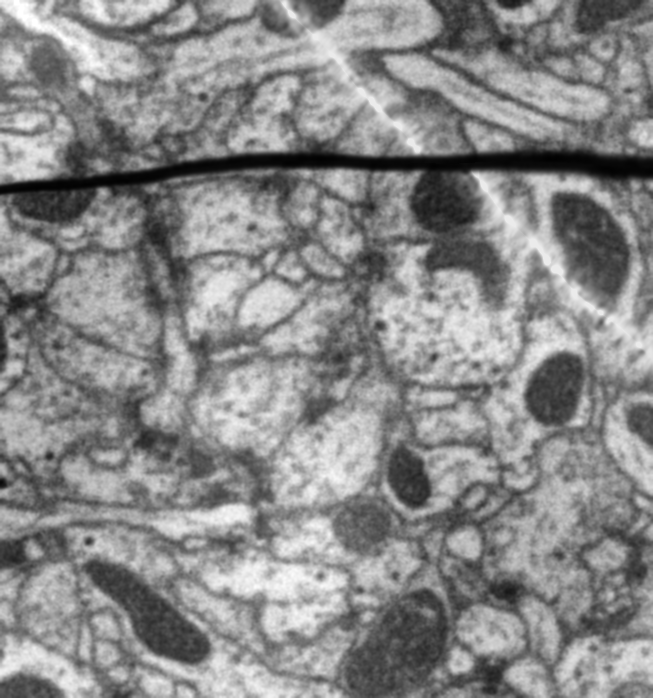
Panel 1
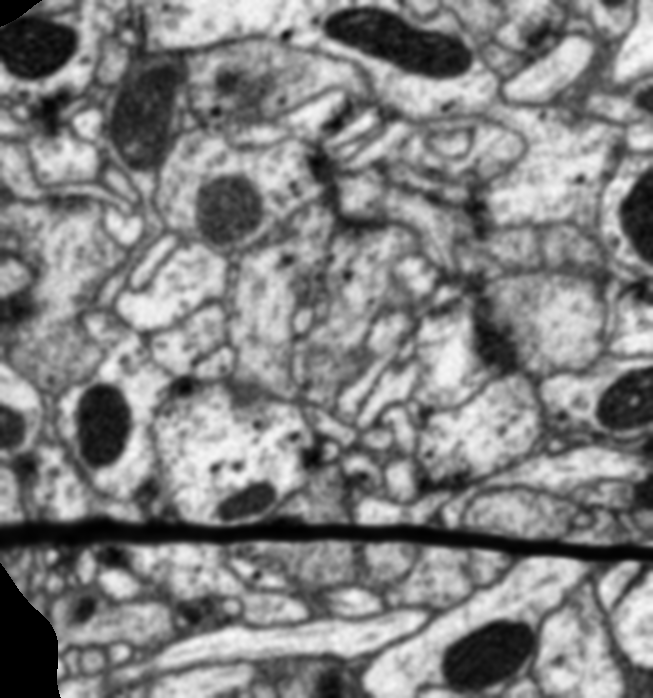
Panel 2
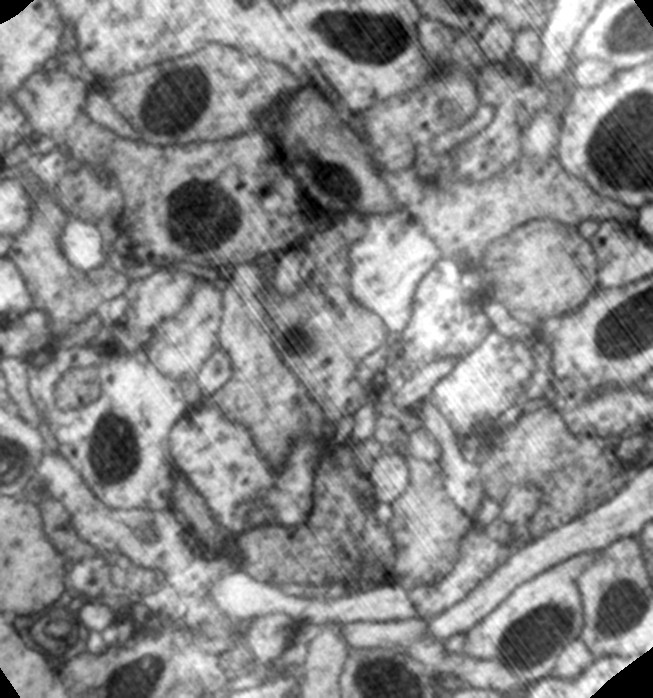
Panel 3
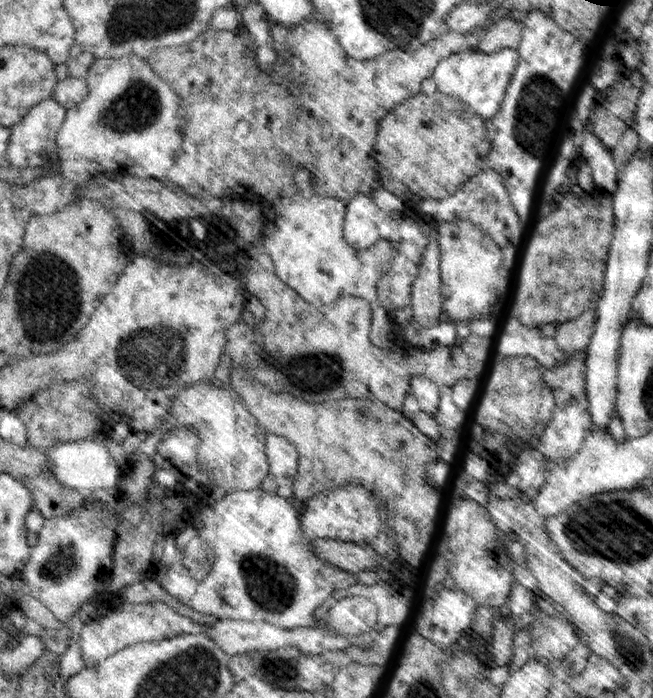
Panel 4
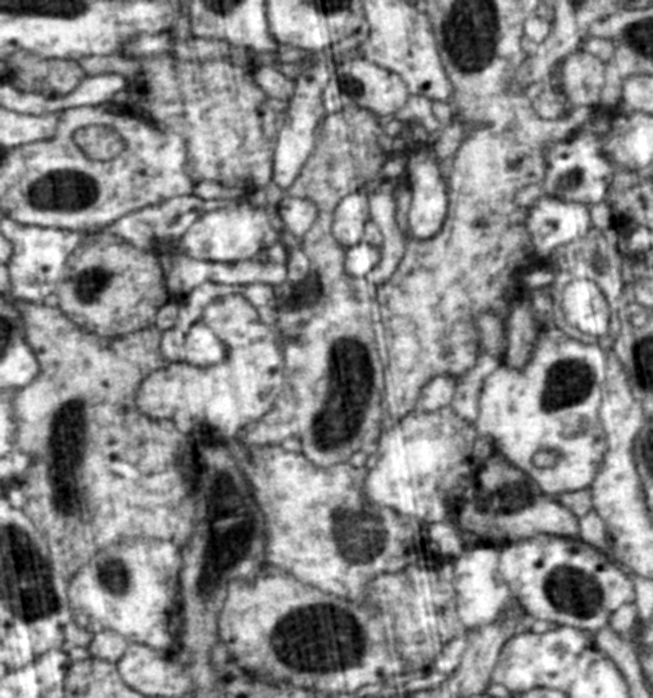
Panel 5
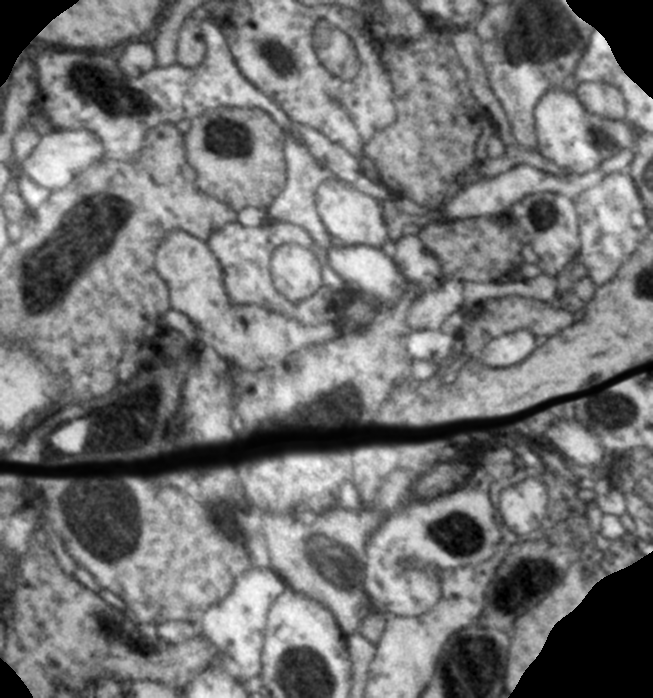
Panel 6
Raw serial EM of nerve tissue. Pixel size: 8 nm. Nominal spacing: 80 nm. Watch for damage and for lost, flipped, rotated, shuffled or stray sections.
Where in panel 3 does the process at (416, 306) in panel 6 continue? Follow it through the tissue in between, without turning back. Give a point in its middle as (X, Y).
(388, 475)

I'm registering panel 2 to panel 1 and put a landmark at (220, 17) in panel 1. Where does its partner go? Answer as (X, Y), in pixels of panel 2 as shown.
(572, 613)

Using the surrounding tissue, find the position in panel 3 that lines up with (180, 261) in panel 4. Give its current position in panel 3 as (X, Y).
(289, 173)

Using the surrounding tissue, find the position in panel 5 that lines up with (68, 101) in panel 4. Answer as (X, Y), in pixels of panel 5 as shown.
(117, 645)

